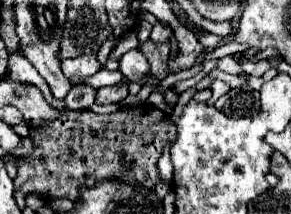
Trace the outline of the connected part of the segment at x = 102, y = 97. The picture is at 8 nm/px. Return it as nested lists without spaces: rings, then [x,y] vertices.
[[[112,85],[112,87],[102,87],[96,93],[96,103],[98,105],[108,105],[108,103],[120,103],[128,95],[128,85]]]

